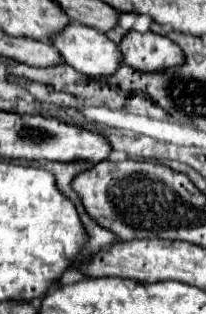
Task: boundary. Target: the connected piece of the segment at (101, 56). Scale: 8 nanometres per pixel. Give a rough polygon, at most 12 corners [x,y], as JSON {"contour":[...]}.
{"contour":[[68,24],[50,42],[90,78],[112,76],[120,48],[88,26]]}

